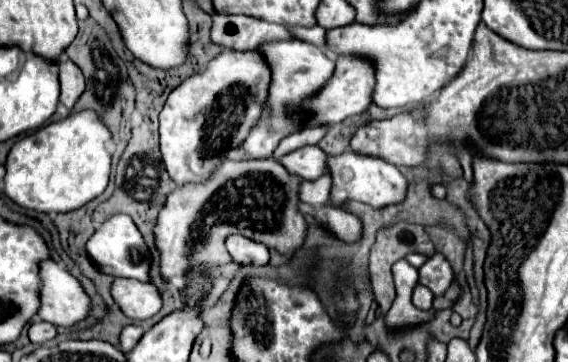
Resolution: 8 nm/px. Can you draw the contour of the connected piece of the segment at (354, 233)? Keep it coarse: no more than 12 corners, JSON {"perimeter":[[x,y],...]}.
{"perimeter":[[299,204],[305,214],[317,216],[339,238],[355,242],[361,224],[349,212]]}

